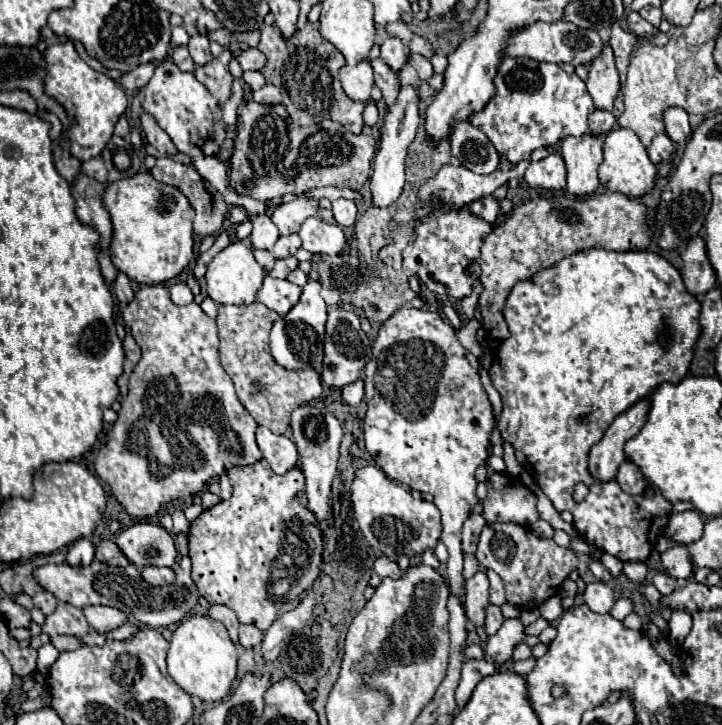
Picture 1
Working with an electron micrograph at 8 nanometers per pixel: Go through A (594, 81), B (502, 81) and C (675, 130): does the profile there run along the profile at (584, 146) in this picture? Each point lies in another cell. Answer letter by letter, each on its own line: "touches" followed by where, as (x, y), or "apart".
A: apart
B: touches (573, 135)
C: apart

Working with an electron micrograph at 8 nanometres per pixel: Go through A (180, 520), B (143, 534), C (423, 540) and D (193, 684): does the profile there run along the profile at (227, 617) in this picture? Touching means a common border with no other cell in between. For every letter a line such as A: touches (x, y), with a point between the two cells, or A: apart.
A: apart
B: apart
C: apart
D: touches (225, 629)

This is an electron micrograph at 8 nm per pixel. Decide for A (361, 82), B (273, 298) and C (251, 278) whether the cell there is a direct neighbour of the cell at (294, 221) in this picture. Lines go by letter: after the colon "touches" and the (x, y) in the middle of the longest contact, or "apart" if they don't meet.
A: apart
B: apart
C: apart

